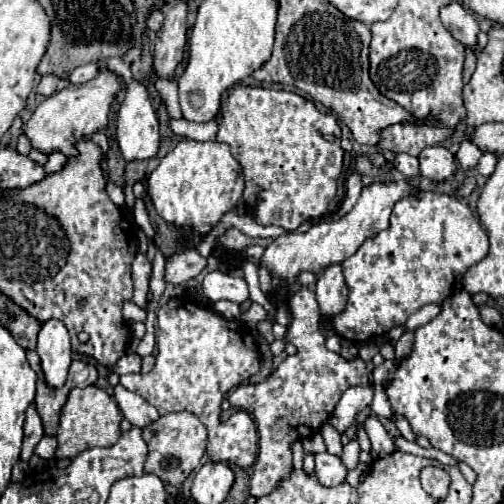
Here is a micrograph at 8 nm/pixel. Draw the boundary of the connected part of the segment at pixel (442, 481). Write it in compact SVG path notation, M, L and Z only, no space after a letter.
M425 467L421 471L421 483L423 489L437 501L443 501L448 494L450 477L441 467Z

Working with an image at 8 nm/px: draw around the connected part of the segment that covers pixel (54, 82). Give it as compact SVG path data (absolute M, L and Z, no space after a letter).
M45 75L45 77L41 77L41 81L37 85L37 93L49 97L57 91L57 85L59 85L59 79L55 75Z

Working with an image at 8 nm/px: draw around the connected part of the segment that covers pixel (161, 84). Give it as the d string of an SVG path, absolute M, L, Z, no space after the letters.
M153 77L153 81L155 81L155 87L157 87L161 99L167 105L169 115L173 119L183 119L181 107L179 107L179 101L177 101L177 81L175 79L159 79L159 77Z

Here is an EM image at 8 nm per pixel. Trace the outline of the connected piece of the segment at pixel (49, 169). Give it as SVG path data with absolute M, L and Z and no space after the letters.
M51 153L51 155L49 155L49 161L47 161L47 165L45 165L45 173L51 175L51 173L61 171L61 169L65 167L65 161L67 161L67 157L65 157L63 153Z

